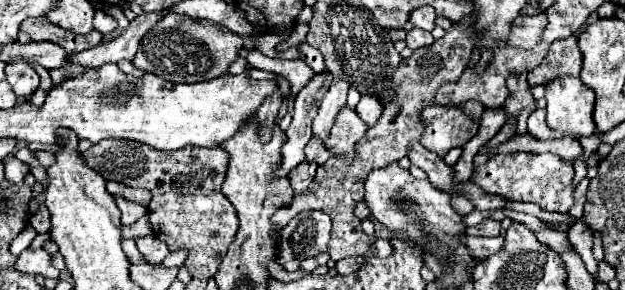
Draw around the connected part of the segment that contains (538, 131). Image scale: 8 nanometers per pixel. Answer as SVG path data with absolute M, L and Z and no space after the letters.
M536 109L528 117L528 133L534 135L536 139L556 139L562 135L554 135L550 127L546 127L546 109Z

